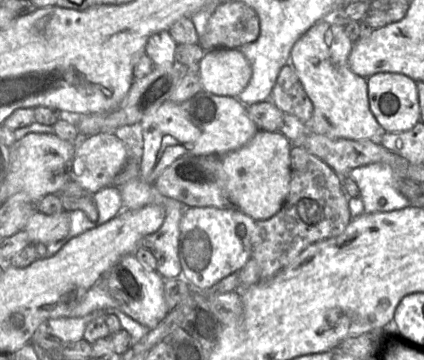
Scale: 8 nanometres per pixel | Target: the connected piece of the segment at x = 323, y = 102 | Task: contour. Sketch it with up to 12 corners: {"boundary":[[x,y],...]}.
{"boundary":[[332,19],[293,45],[310,132],[380,144],[353,42]]}

